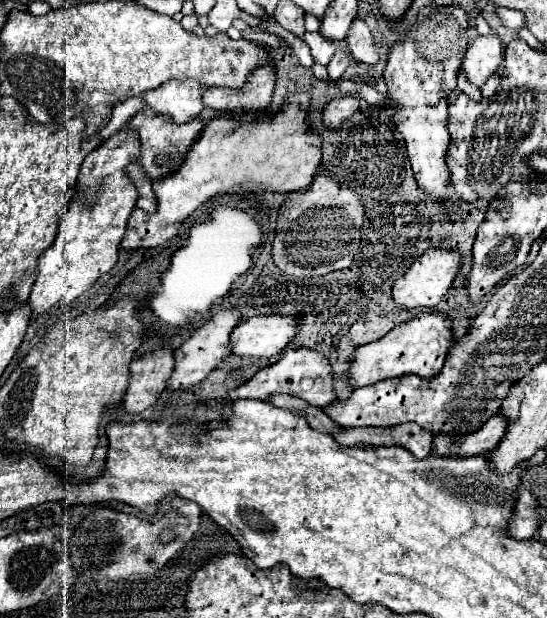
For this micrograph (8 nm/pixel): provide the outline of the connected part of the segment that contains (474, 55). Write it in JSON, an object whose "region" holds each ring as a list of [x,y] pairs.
{"region":[[[497,34],[489,36],[477,36],[463,58],[463,68],[467,78],[475,84],[481,86],[489,76],[493,76],[501,62],[503,62],[503,44]]]}

